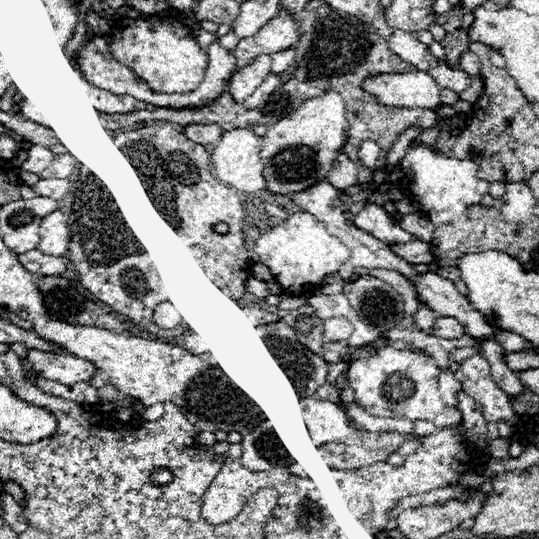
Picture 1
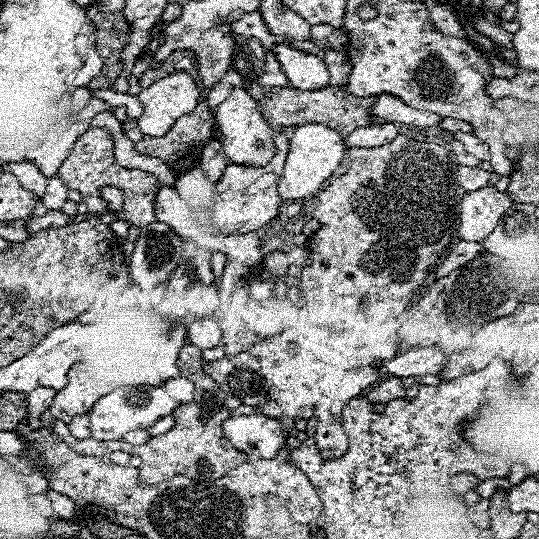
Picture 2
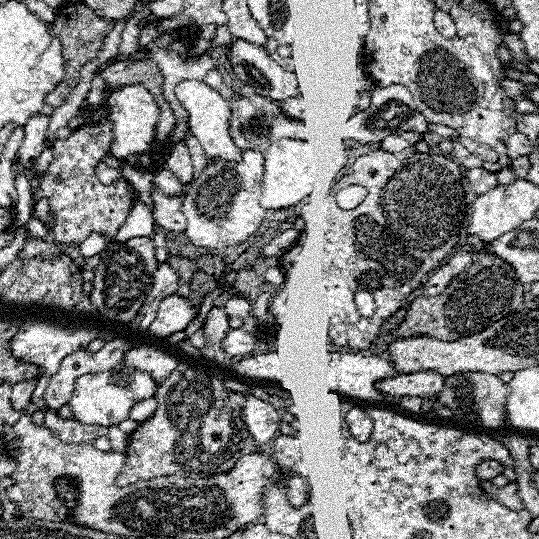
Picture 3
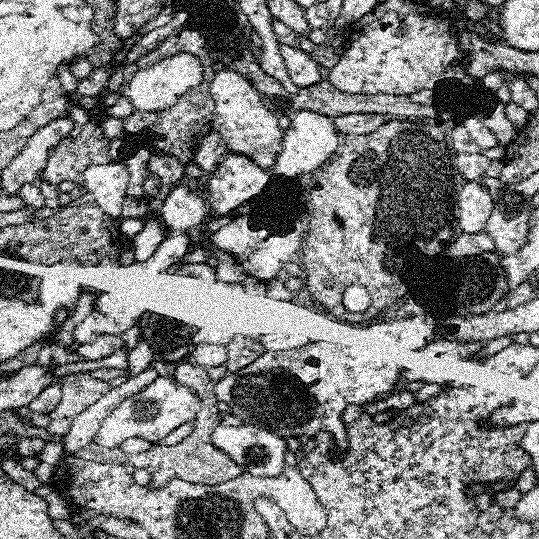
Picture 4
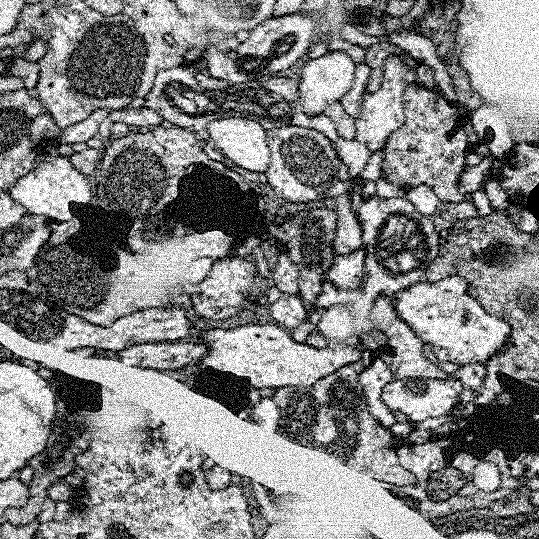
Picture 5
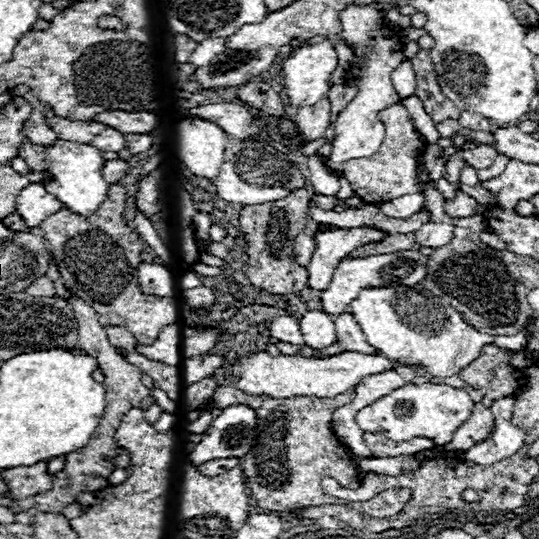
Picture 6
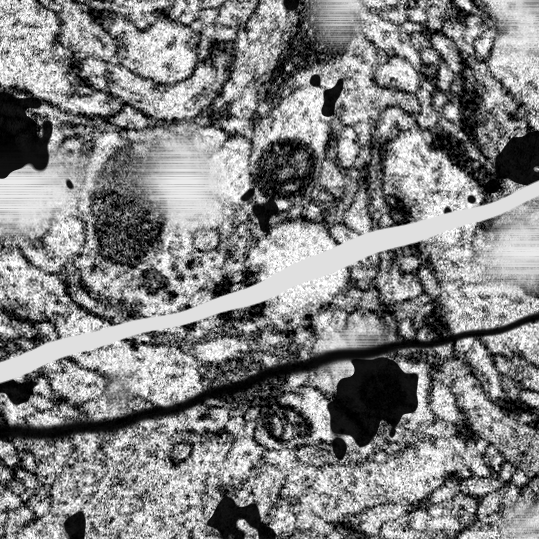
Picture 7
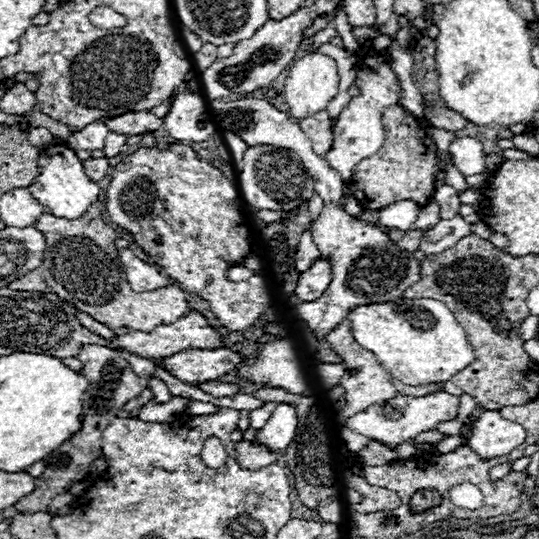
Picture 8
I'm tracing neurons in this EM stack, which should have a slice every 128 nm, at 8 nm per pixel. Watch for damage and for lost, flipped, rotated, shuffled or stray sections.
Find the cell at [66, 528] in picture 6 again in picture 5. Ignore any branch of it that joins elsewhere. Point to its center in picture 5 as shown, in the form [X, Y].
[24, 538]

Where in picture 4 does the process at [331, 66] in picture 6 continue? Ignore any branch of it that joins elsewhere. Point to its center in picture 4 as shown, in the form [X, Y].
[249, 129]

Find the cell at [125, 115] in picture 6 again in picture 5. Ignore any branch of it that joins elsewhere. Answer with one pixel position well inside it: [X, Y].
[143, 117]

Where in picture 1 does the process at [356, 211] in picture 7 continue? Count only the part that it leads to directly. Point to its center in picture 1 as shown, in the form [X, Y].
[373, 218]

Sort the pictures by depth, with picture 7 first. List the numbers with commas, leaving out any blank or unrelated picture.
7, 1, 4, 2, 3, 5, 8, 6

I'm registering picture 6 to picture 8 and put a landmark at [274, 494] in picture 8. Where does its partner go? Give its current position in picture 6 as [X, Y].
[224, 499]

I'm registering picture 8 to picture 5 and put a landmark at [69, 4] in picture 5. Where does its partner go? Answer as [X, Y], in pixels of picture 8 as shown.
[79, 22]

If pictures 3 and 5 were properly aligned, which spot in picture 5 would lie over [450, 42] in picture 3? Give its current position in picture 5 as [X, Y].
[105, 20]

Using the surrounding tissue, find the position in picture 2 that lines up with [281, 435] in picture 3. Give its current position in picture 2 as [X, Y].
[288, 448]

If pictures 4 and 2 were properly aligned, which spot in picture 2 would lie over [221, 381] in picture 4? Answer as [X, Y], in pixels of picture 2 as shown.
[218, 366]

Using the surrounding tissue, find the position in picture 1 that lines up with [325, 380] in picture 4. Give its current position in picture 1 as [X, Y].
[192, 383]

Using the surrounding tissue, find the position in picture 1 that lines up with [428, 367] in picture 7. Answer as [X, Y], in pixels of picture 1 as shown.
[439, 352]

